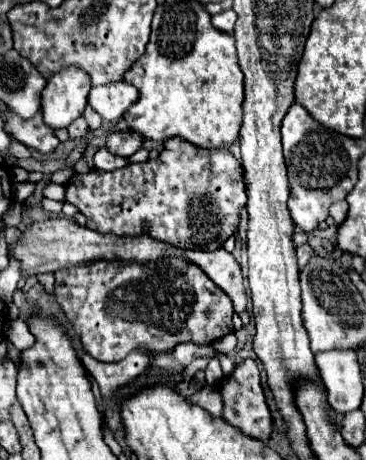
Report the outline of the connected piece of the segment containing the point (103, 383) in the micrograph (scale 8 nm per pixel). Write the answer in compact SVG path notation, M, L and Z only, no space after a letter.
M136 349L134 353L130 353L126 359L118 363L100 363L89 354L84 354L82 363L100 385L102 397L110 401L114 399L116 391L120 391L124 385L128 385L134 379L134 375L140 375L146 371L150 357L146 357L146 353Z

